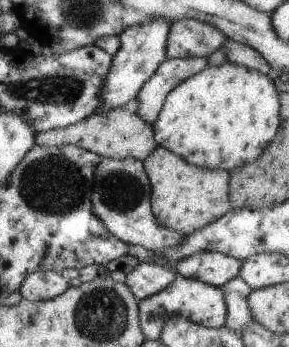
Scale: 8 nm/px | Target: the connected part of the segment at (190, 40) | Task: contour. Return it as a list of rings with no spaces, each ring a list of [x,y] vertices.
[[[182,18],[171,23],[167,34],[167,58],[208,57],[228,38],[215,26],[200,20]]]

